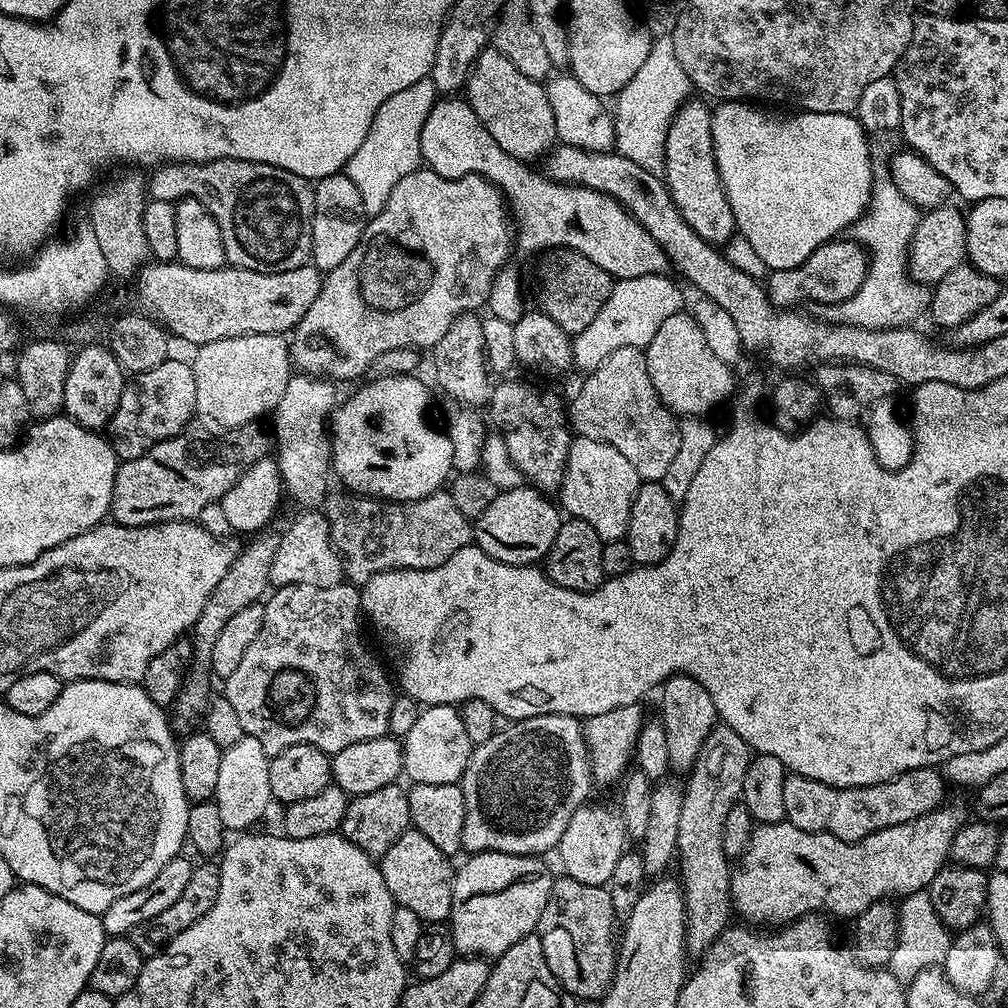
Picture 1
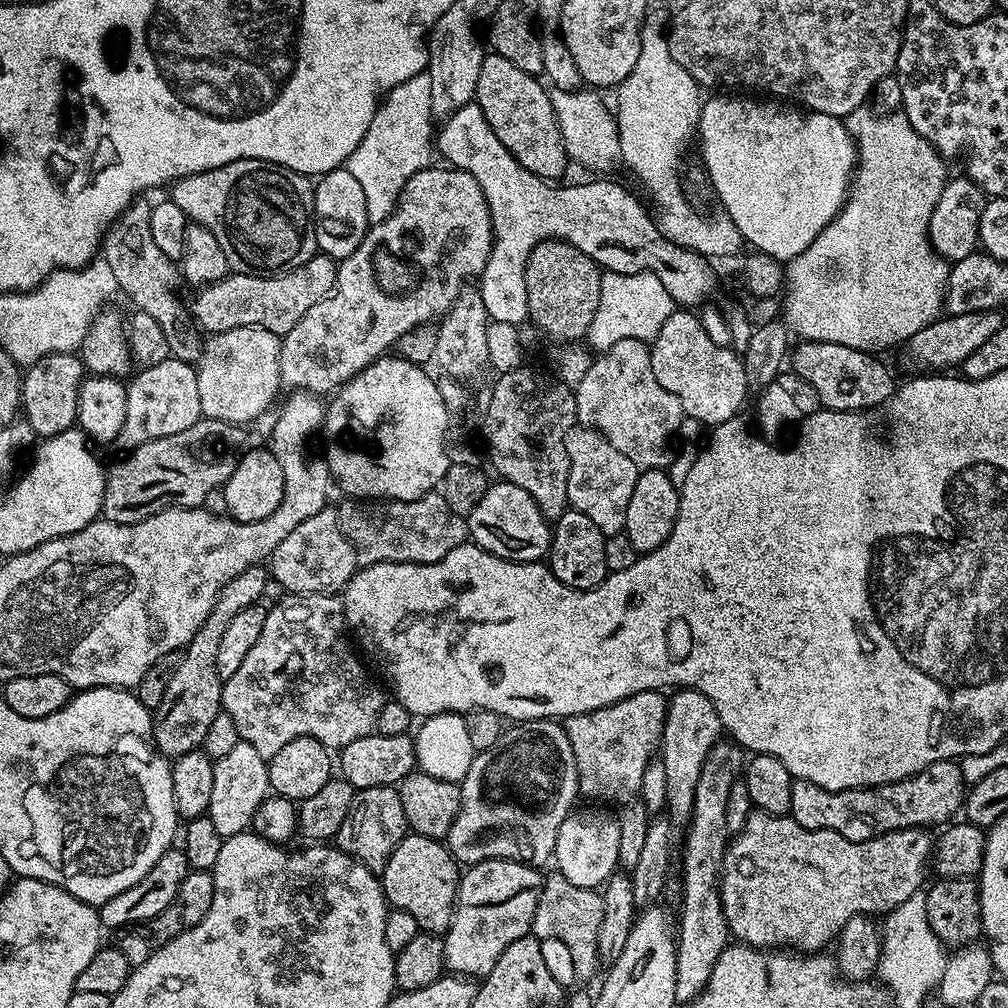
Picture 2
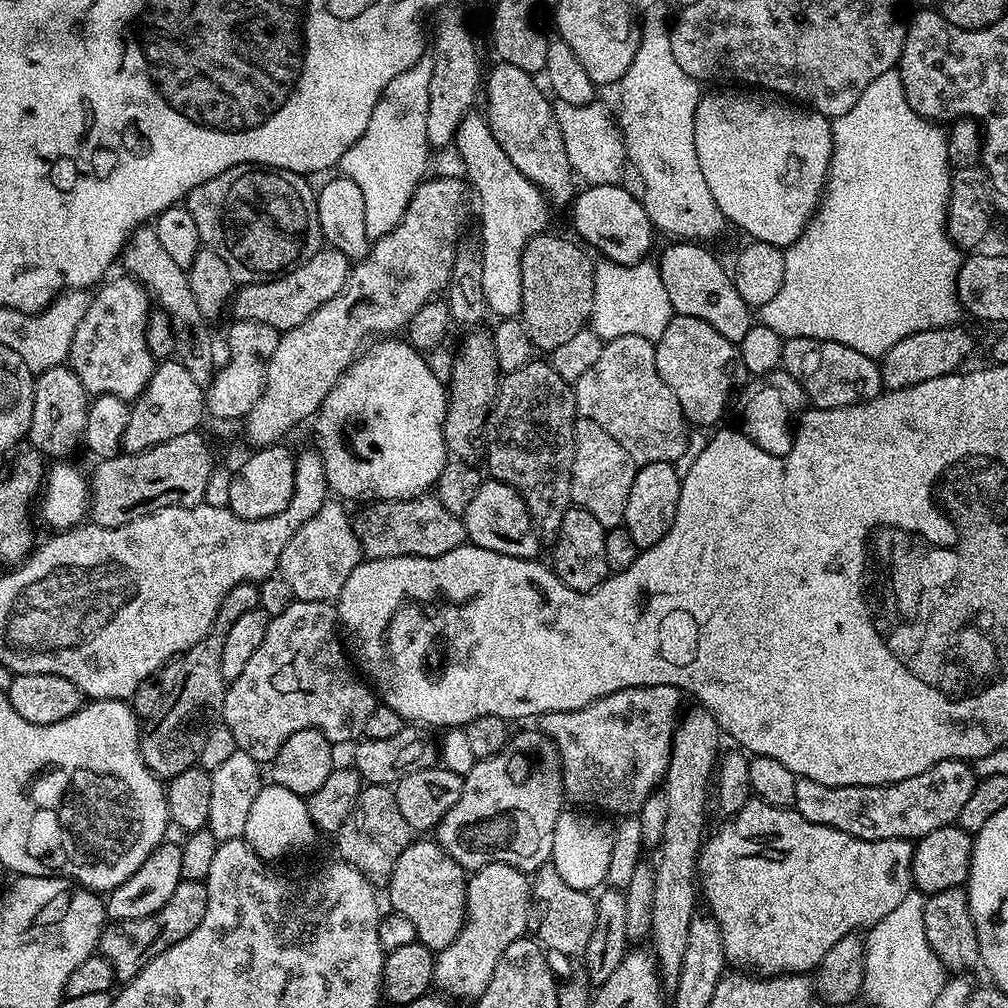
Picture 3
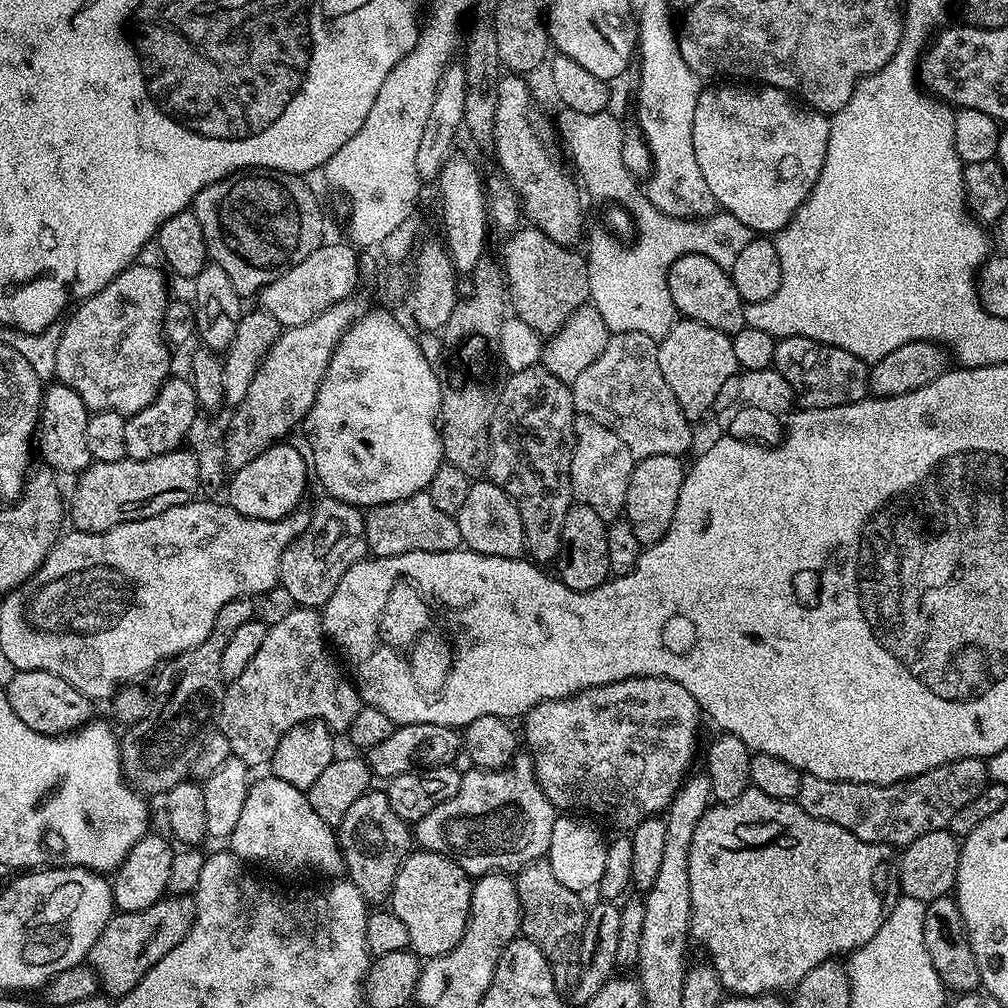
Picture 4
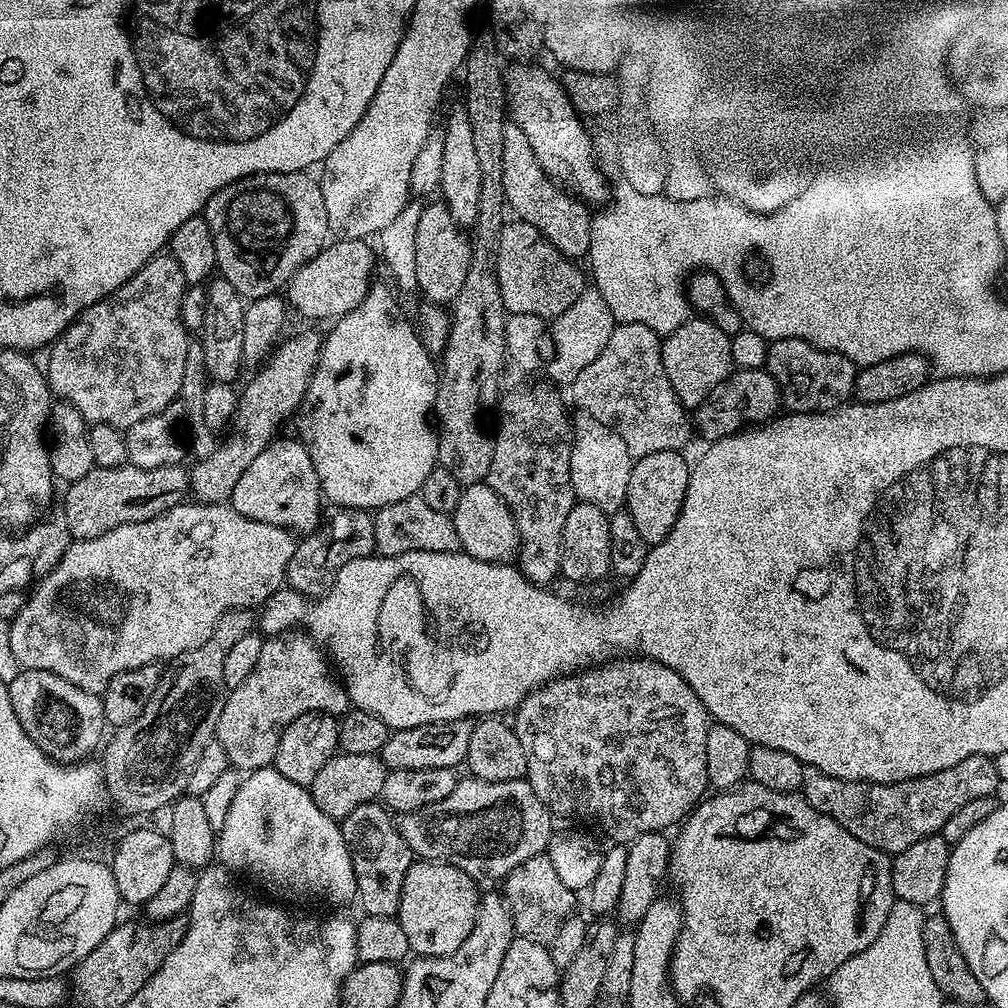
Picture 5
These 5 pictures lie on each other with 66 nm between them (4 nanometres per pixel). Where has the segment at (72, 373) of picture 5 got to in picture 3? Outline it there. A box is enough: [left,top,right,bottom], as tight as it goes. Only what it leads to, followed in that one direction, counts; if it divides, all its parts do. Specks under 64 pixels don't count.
[66,274,158,402]

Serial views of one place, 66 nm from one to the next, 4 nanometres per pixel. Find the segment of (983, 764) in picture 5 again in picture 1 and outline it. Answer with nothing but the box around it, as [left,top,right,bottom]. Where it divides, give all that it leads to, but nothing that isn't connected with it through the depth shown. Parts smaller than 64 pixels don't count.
[782,766,946,842]

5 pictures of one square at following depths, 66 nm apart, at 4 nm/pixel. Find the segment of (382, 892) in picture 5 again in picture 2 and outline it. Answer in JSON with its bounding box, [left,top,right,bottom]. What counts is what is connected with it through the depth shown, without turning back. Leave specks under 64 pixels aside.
[334,784,409,874]

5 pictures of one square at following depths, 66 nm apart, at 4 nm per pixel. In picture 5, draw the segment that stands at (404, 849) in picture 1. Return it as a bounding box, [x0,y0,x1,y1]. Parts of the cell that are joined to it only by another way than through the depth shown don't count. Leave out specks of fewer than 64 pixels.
[398,859,482,957]

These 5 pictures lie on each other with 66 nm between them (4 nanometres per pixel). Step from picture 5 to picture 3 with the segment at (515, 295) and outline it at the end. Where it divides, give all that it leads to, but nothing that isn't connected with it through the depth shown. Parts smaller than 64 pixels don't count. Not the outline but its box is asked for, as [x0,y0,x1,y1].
[518,235,596,354]

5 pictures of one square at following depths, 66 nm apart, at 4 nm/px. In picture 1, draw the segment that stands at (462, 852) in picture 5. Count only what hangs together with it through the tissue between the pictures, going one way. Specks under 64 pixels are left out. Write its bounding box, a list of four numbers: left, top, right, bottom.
[462,714,594,857]

